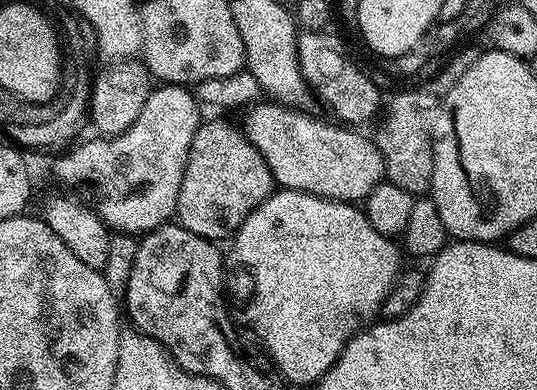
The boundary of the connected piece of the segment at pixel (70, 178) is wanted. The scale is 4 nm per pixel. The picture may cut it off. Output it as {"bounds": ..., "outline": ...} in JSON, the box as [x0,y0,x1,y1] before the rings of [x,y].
{"bounds":[56,85,202,236],"outline":[[[157,85],[148,95],[146,104],[142,104],[138,120],[134,120],[134,124],[130,124],[126,132],[113,134],[111,137],[96,136],[93,137],[93,142],[84,142],[81,146],[73,145],[64,152],[69,154],[64,154],[57,160],[56,178],[68,189],[65,191],[71,192],[90,207],[113,231],[133,236],[149,234],[165,225],[176,213],[178,188],[182,184],[194,132],[198,132],[202,121],[200,113],[202,107],[189,87]]]}

